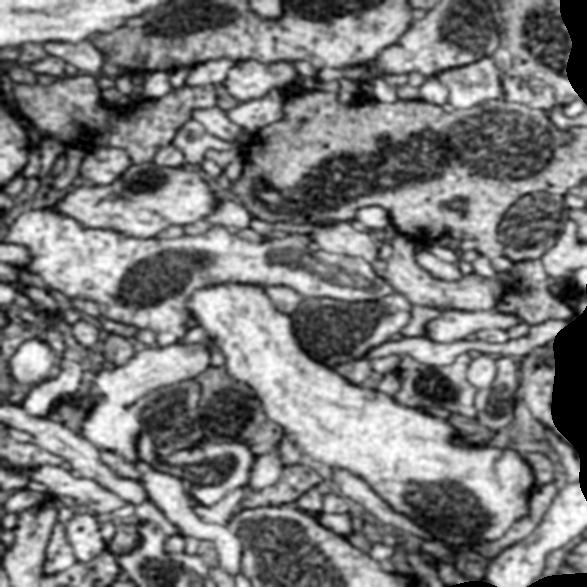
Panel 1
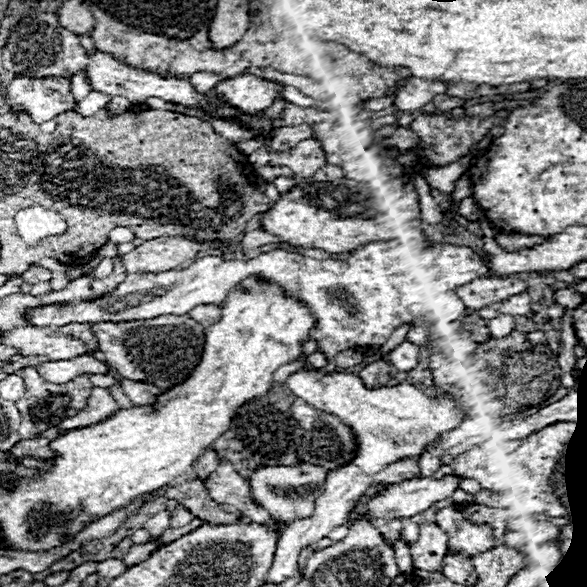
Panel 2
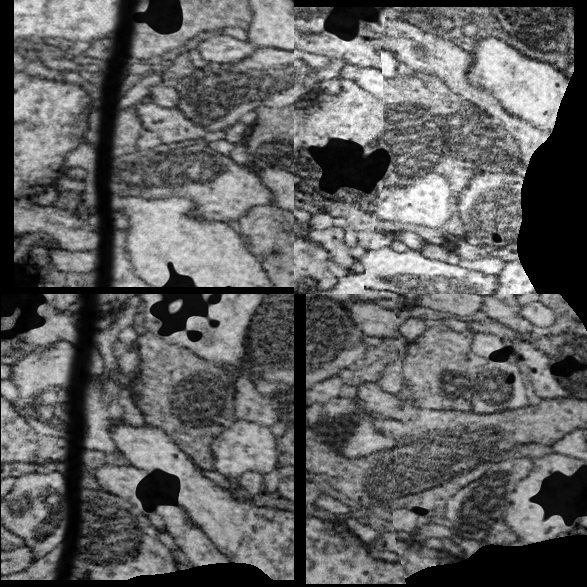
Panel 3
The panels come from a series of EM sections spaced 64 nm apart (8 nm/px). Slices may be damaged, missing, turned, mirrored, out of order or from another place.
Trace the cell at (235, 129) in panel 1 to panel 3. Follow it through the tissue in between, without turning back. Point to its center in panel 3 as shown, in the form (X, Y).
(162, 95)

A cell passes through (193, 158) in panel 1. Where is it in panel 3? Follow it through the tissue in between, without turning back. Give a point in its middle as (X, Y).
(171, 124)

